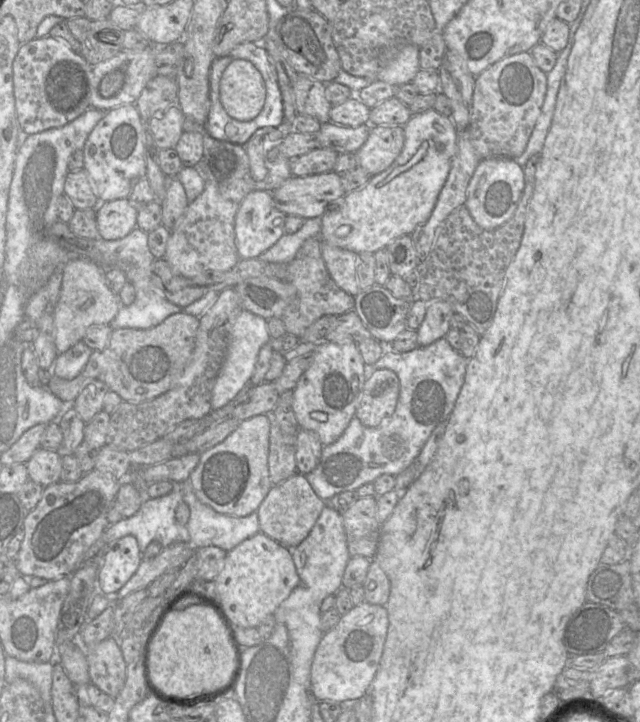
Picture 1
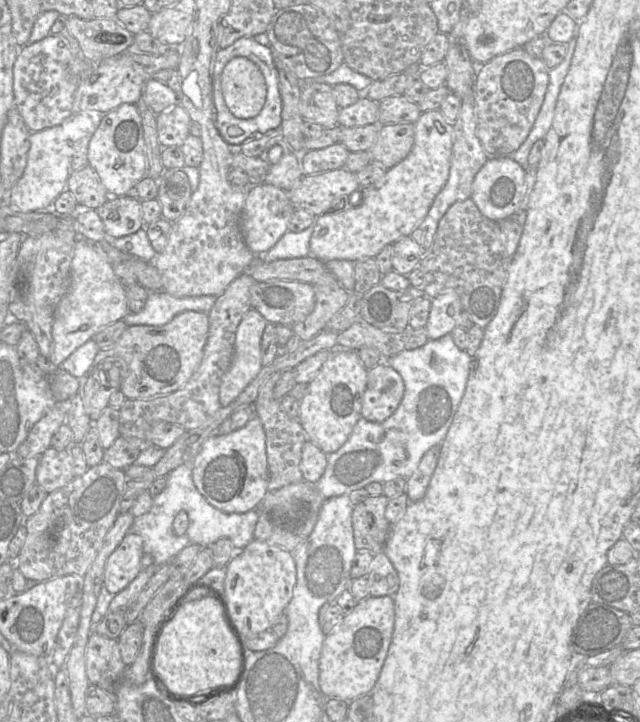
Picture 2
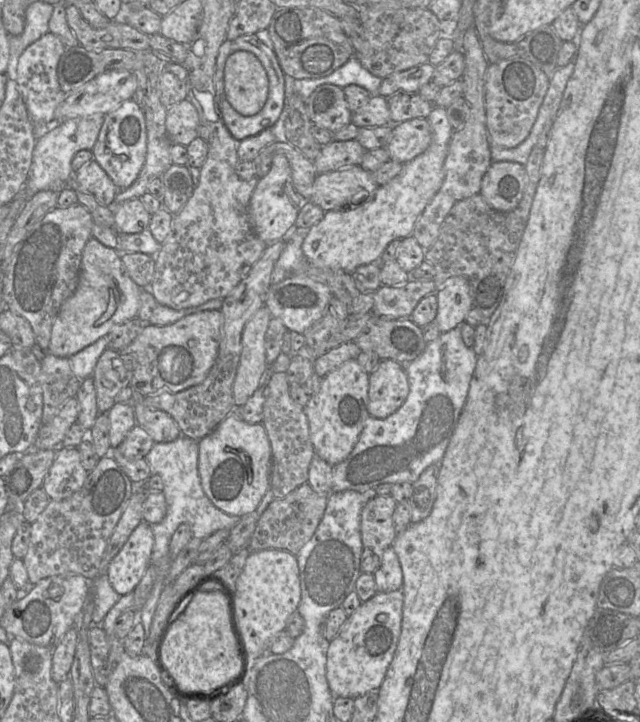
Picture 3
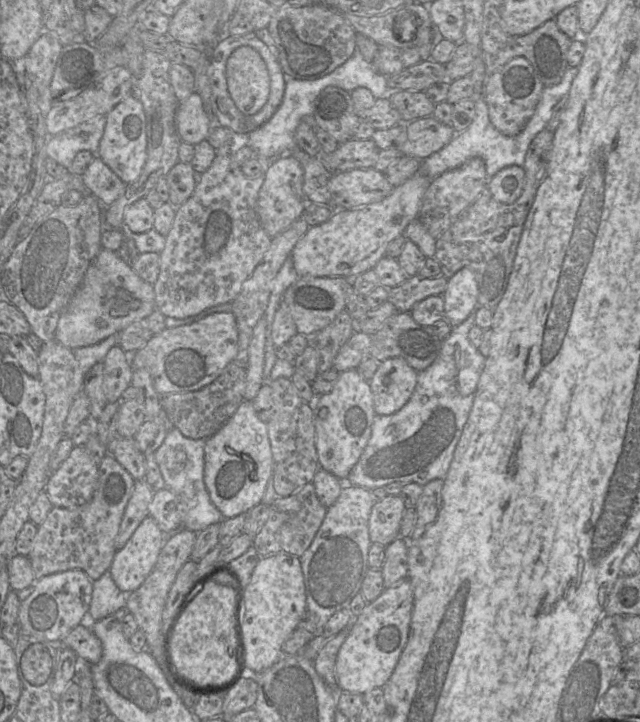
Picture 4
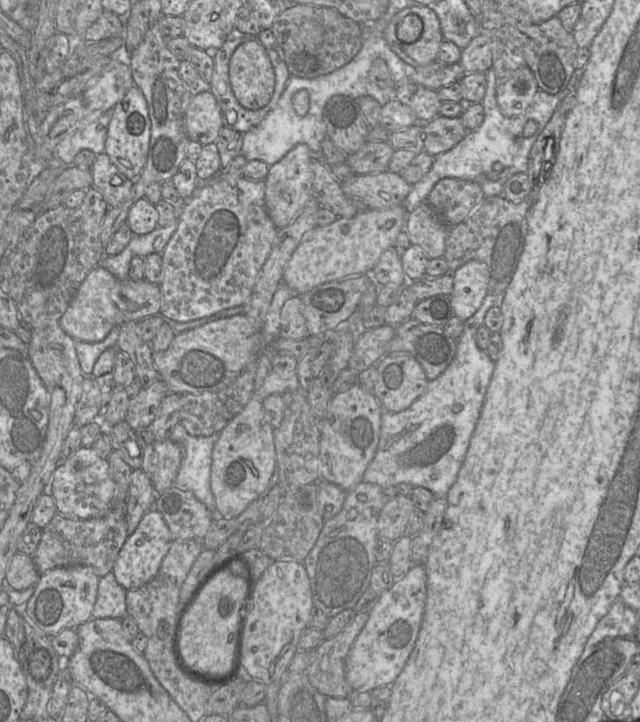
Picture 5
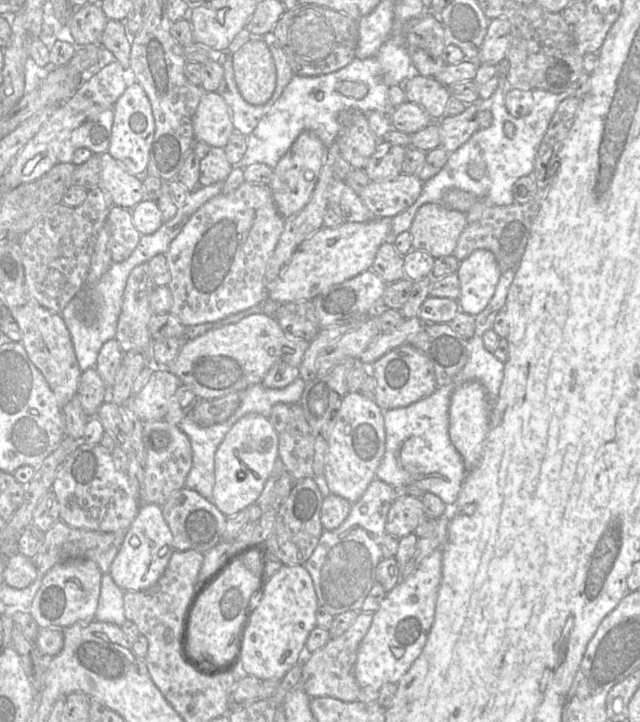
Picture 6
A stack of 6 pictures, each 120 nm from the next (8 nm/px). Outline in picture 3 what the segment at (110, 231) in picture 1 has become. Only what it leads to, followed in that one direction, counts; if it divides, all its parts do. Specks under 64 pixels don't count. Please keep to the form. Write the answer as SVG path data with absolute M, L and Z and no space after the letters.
M140 198L127 200L120 204L113 201L108 208L114 215L114 231L118 234L140 233L149 226L151 215Z

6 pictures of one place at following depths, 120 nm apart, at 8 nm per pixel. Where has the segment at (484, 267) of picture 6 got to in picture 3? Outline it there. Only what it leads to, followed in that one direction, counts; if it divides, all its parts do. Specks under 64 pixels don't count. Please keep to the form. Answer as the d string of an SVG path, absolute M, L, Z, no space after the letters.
M464 276L447 279L436 293L438 301L435 323L441 333L454 329L465 322L472 308L470 285Z

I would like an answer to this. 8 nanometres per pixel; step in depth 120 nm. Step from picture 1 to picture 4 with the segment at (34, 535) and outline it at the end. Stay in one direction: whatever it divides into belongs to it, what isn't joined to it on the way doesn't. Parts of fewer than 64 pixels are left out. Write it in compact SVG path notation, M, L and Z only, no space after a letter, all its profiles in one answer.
M106 454L98 467L98 483L92 499L76 509L54 506L46 520L38 526L32 550L28 554L35 580L57 572L80 569L92 581L95 581L108 571L117 552L116 536L126 505L132 495L135 481L131 474L112 455Z

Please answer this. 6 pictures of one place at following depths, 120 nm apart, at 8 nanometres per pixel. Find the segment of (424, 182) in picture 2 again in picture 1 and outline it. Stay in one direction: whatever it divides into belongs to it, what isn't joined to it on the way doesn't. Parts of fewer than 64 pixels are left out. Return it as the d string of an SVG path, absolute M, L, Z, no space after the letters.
M435 109L414 114L403 128L404 147L394 163L382 173L370 177L363 187L336 199L344 199L343 205L334 211L326 210L321 216L321 241L357 254L375 253L381 248L386 248L396 238L411 235L416 227L429 219L457 154L457 129L450 117L440 114Z

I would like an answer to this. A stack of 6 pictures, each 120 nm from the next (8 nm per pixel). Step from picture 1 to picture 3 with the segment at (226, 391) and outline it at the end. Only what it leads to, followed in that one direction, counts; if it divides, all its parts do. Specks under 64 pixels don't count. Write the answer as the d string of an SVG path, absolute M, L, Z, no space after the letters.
M262 306L247 321L242 331L242 350L233 383L233 398L236 407L244 405L261 385L267 384L267 378L273 374L271 365L270 368L267 368L265 352L265 333L271 317L269 309L266 306Z

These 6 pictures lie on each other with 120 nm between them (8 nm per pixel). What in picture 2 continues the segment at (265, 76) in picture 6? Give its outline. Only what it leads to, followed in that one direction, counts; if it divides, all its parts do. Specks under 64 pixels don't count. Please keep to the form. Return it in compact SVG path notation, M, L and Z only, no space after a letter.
M246 57L232 58L223 68L220 86L233 116L250 119L258 115L266 99L266 84L259 68Z

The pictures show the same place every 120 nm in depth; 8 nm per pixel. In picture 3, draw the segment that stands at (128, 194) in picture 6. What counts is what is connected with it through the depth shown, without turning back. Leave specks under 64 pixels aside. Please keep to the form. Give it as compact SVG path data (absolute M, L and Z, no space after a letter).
M91 160L76 171L73 178L83 189L91 193L104 206L113 203L119 191L108 174L95 160Z

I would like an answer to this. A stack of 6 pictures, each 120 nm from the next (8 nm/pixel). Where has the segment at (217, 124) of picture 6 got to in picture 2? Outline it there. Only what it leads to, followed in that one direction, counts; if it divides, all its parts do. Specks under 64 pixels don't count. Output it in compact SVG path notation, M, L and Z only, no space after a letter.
M180 104L157 114L156 126L160 145L181 147L190 134L191 122L188 113Z

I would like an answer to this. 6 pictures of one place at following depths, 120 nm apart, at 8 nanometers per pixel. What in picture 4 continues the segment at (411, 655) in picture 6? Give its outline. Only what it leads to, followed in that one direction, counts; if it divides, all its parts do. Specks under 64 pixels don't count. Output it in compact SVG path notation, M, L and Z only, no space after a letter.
M405 579L385 588L377 599L367 603L359 616L354 617L336 658L336 691L364 694L385 686L408 641L413 604L413 588L409 579Z

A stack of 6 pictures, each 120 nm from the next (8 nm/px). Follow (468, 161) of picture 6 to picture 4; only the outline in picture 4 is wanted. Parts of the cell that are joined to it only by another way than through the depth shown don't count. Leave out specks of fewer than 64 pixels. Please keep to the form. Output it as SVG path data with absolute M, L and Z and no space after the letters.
M568 67L558 84L544 86L533 115L524 129L515 136L503 135L492 125L489 119L488 106L482 94L482 97L476 101L475 118L471 125L466 130L456 133L451 142L444 148L423 160L418 173L429 180L433 180L442 173L458 168L475 157L484 160L488 178L492 178L497 172L508 166L516 165L523 167L526 153L532 140L540 131L546 128L552 116L554 106L562 97L568 95L577 72L578 67Z

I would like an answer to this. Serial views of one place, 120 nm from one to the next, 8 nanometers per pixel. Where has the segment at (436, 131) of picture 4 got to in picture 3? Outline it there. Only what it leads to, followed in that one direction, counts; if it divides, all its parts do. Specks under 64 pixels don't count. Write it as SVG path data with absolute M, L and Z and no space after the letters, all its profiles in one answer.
M414 118L393 124L392 137L386 149L390 160L404 164L422 154L431 140L432 131L428 119Z

